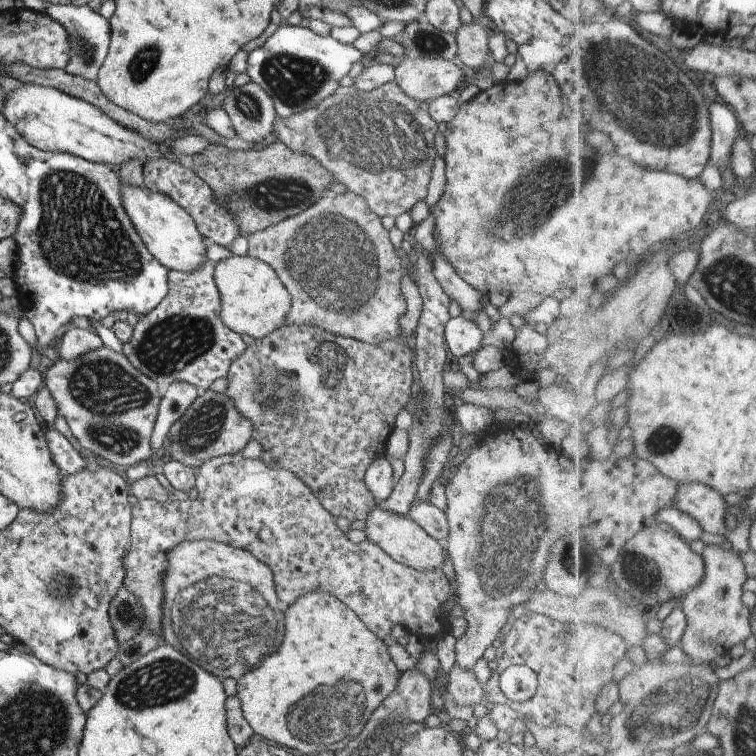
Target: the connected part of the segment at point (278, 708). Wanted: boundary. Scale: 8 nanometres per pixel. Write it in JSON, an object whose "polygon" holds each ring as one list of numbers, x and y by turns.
{"polygon":[[313,591,303,594,301,598,297,598,293,604,285,604,285,602,277,602,277,609,281,610,283,616,283,633,281,639,281,646,277,647,270,655,266,655,264,659,256,667,245,671,241,678,237,679,236,696,241,702,241,714,251,727,251,730,271,742,276,742,281,746,286,746,291,750,297,750,301,754,316,754,323,750,331,750,333,753,342,750,345,745,352,739,361,734,362,726,365,726,367,716,370,715,379,706,397,686,397,678,400,671,397,670,395,664,387,652,387,646,383,643,383,639,377,638,375,634,371,634,365,624,361,622,357,615,349,610,340,600,331,596,328,592]]}

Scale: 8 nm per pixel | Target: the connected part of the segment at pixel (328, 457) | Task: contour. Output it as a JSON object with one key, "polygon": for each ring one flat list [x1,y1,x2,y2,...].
{"polygon":[[281,325,275,332,267,334,265,338,255,339,252,346,247,346,241,354,231,362,228,369,227,388,225,394,231,398,235,410,241,414,251,424,251,440,255,440,261,446,261,456,259,460,266,465,275,461,275,466,285,469,294,474,319,500,321,506,332,516,337,518,346,518,350,522,355,520,365,520,370,510,375,507,376,501,369,494,369,490,364,487,363,476,370,461,379,456,384,456,384,444,389,433,394,428,393,422,399,410,405,406,410,398,411,390,411,355,412,348,405,343,396,341,377,342,377,344,368,344,351,337,340,337,329,334,324,330,313,328,307,325]]}

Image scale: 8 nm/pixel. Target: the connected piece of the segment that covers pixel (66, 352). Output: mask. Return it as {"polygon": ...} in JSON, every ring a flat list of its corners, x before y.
{"polygon":[[75,326,68,328,57,348,57,359,73,360,101,348,102,340,97,333]]}

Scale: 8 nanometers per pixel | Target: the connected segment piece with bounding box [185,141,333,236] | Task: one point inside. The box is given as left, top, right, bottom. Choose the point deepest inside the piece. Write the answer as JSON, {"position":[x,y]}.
{"position":[260,188]}

